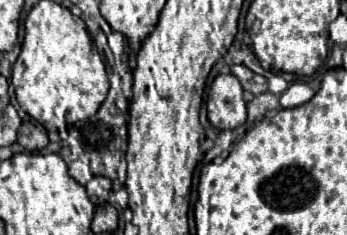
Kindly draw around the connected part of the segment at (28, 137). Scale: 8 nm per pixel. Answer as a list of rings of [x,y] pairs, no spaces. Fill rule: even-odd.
[[[25,121],[25,123],[21,125],[21,129],[19,129],[19,139],[17,139],[17,143],[19,143],[21,147],[25,147],[27,151],[41,151],[41,149],[45,149],[47,143],[49,143],[47,131],[45,131],[41,125],[33,123],[33,121]]]

